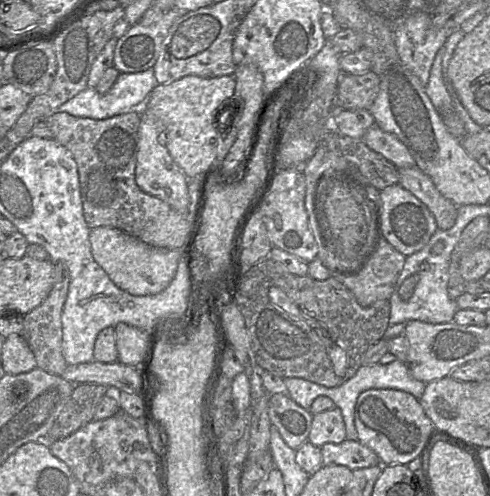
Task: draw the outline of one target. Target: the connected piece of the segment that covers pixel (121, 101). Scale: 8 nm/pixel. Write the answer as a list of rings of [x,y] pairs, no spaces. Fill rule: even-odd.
[[[153,67],[138,73],[120,73],[115,84],[106,94],[101,94],[96,88],[87,86],[73,98],[62,104],[58,110],[75,117],[96,120],[107,119],[128,112],[140,113],[140,109],[145,104],[149,94],[158,84]]]

